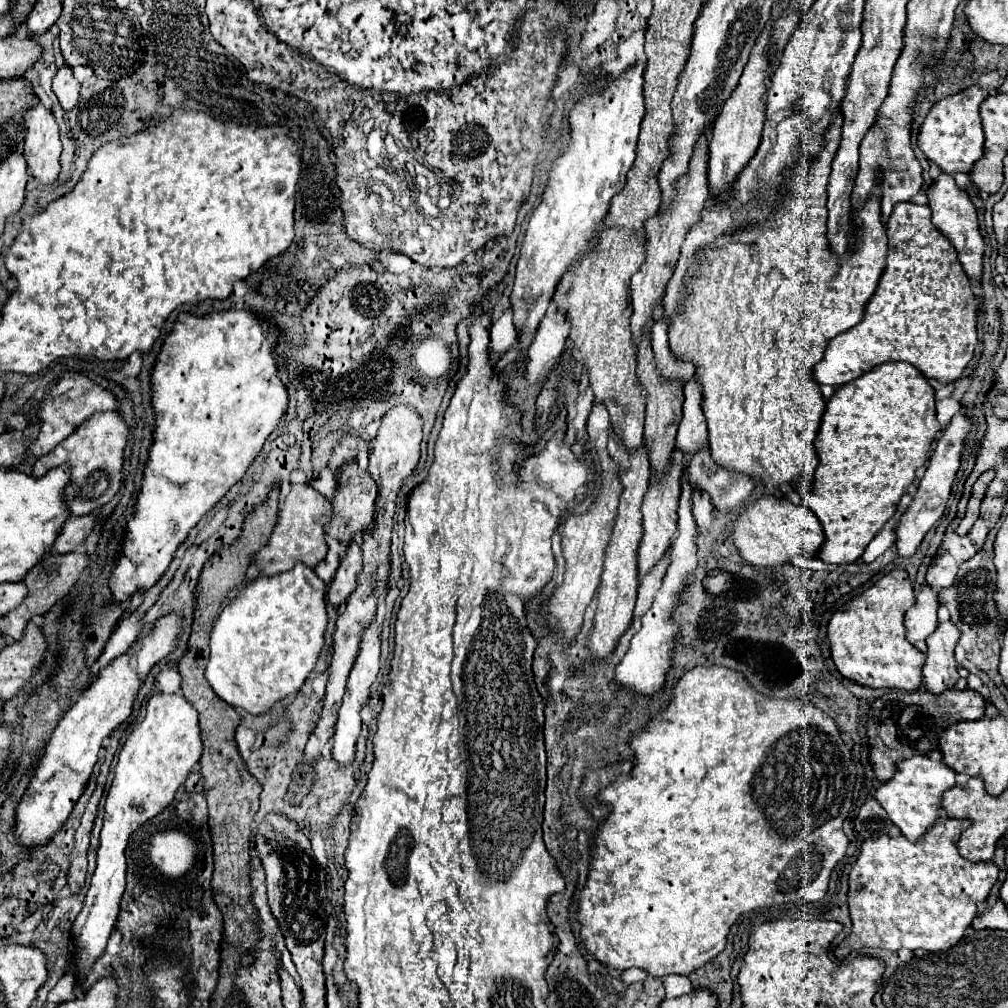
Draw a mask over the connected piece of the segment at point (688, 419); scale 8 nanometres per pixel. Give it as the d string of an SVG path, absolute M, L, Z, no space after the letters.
M693 375L693 379L685 385L685 403L683 403L683 419L677 431L675 447L685 451L689 457L707 445L707 421L701 409L701 383Z

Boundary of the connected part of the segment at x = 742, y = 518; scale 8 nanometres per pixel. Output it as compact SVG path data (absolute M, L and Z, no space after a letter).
M763 495L745 507L733 521L733 543L747 563L775 567L787 563L787 559L795 555L815 555L823 545L823 529L805 503L797 505L787 497Z

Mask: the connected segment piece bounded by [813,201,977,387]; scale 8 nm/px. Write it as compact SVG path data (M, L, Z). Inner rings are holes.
M909 201L897 203L885 227L889 237L889 255L879 287L867 301L861 323L845 333L839 333L827 343L823 359L813 367L813 379L819 385L845 385L887 361L905 361L917 367L927 379L937 379L939 383L947 385L957 381L967 363L973 359L973 351L977 347L977 299L971 291L971 283L963 271L963 265L957 259L955 247L931 223L929 207Z

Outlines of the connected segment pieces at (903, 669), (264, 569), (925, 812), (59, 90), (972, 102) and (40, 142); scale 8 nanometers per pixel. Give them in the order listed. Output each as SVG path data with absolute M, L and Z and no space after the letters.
M893 569L871 589L867 589L859 597L851 599L845 607L841 607L831 617L827 627L831 659L837 671L843 677L871 689L919 689L923 681L921 667L925 663L925 655L905 639L903 627L903 615L913 603L915 593L907 577L907 571Z
M291 485L291 491L285 497L285 503L279 511L277 525L263 549L259 549L253 557L253 563L259 567L261 575L277 575L289 571L295 563L303 563L307 567L315 567L327 555L325 543L325 523L329 523L329 499L319 495L311 485Z
M927 755L897 761L895 767L893 777L875 789L875 799L887 811L887 817L901 829L901 833L909 841L915 841L941 815L941 795L955 785L955 771L939 761L929 759Z
M61 67L53 79L53 93L63 109L73 109L79 101L79 83L73 79L71 67Z
M967 87L965 91L945 97L935 103L919 129L919 149L927 159L935 161L943 173L969 173L969 169L983 157L983 129L979 117L979 105L985 99L981 87Z
M33 103L25 115L25 159L29 171L41 183L53 183L59 173L59 155L61 155L61 139L59 127L51 115L51 111L41 103Z

